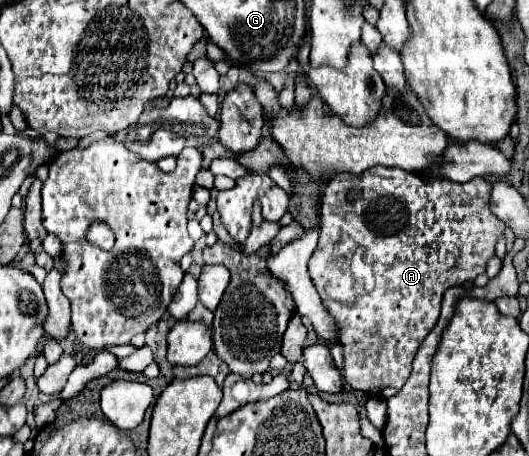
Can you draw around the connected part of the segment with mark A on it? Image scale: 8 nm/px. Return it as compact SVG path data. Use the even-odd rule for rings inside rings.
M375 166L371 170L365 170L363 174L341 172L341 174L335 174L329 180L329 184L325 188L325 194L323 194L319 244L309 258L309 274L313 278L313 284L315 284L317 292L323 298L325 306L329 306L331 316L339 322L339 328L341 328L339 338L341 338L341 348L343 348L343 354L345 354L345 382L353 390L363 390L371 396L381 396L381 398L389 398L395 392L399 392L401 386L407 382L407 378L411 374L411 362L413 362L421 342L425 340L425 336L437 324L445 290L451 288L451 286L461 286L469 280L473 282L479 274L485 272L487 260L495 254L495 242L497 242L499 234L505 232L505 224L489 210L487 198L489 198L489 190L487 190L487 180L485 178L473 178L467 184L455 184L455 182L447 182L447 180L431 180L431 178L421 176L421 174L411 174L411 172L405 172L405 170L399 170L399 168L385 168L385 166ZM351 190L359 190L359 198L355 202L349 202L347 196L345 196Z

